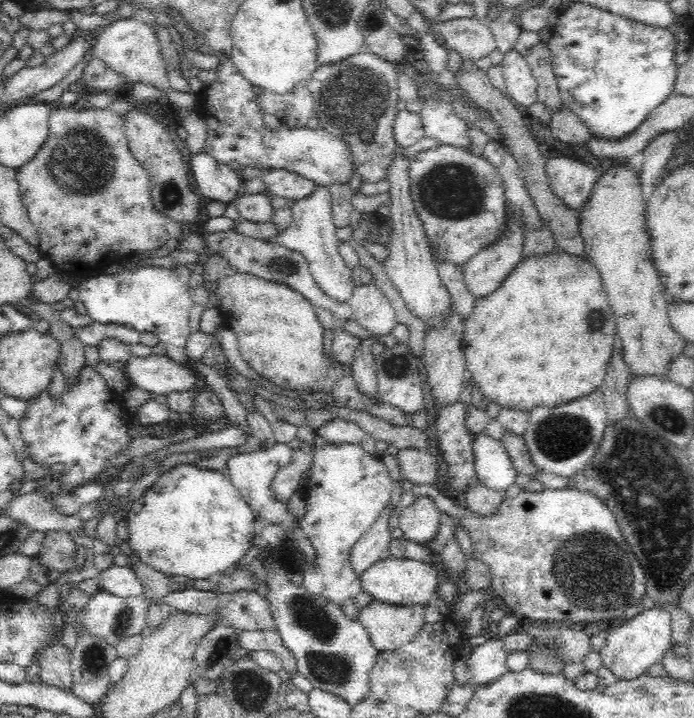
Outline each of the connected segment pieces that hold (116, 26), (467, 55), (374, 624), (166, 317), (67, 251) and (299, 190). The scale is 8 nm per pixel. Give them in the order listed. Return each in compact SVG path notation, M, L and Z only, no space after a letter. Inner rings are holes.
M135 16L116 19L104 28L96 38L92 56L99 58L108 68L127 78L130 84L142 82L142 84L152 84L156 88L164 88L164 91L172 92L166 74L166 61L160 55L158 37L150 25Z
M415 11L406 19L406 22L419 34L421 32L441 34L447 46L456 50L464 59L477 61L497 49L496 39L490 27L484 25L475 16L453 18L447 21L437 20L435 23L430 23L420 12Z
M373 600L358 610L358 620L379 652L408 644L424 626L422 605L390 605Z
M152 264L112 276L102 273L79 284L79 300L83 302L93 323L118 324L134 328L138 333L152 333L167 349L165 356L183 365L189 361L185 348L191 334L189 314L195 305L187 289L190 273L185 265L169 269Z
M56 108L50 110L48 124L48 138L46 138L44 144L38 148L36 154L24 164L24 166L15 169L19 184L20 201L22 201L22 205L24 205L24 208L28 211L28 218L32 221L32 225L34 225L38 231L38 250L42 258L48 259L62 274L76 277L76 274L90 274L92 268L100 266L104 260L116 260L116 258L124 258L124 256L130 257L135 254L142 254L142 252L152 252L152 250L156 250L156 248L168 249L176 240L180 240L182 224L156 212L152 204L148 173L130 152L128 138L125 135L125 126L120 115L117 115L109 108L81 110L78 108Z
M264 168L260 177L267 191L293 201L310 196L316 186L314 181L284 169Z

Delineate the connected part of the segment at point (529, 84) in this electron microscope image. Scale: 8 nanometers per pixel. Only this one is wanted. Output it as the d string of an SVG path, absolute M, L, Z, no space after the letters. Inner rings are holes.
M516 49L509 50L499 65L505 80L504 93L516 105L531 107L538 101L538 83L525 56Z

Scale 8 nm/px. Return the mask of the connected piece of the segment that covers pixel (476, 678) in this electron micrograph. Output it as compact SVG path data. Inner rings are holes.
M489 638L484 644L472 647L467 660L467 678L479 686L490 684L507 672L508 652L501 639Z

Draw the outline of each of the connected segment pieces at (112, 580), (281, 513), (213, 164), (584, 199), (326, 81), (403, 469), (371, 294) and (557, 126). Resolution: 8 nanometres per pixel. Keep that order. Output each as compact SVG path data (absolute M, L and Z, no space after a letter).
M111 564L97 575L96 580L100 589L122 598L143 594L143 584L128 564L125 566Z
M276 443L270 450L261 449L250 453L237 453L235 456L228 458L226 464L226 476L232 482L232 485L240 491L243 499L250 505L256 517L262 517L264 521L269 524L279 524L285 530L287 540L294 544L300 557L302 557L303 565L311 565L315 559L314 549L311 547L308 537L303 534L299 527L298 518L289 513L286 504L277 502L271 489L272 480L276 472L280 468L286 467L290 464L292 458L293 448L288 446L288 443Z
M204 151L188 156L196 188L202 196L228 204L234 200L238 189L244 183L239 172L218 162Z
M552 157L546 161L545 171L550 188L570 209L580 211L588 202L598 172L571 157Z
M360 51L340 62L317 67L305 85L313 96L313 115L318 118L320 128L348 145L362 180L368 183L384 180L398 148L393 126L401 96L395 65L372 52Z
M400 449L395 457L402 479L413 485L432 485L444 492L438 478L439 466L436 463L436 457L428 450Z
M374 282L355 286L348 301L352 307L352 318L374 338L390 335L398 324L394 308Z
M568 107L556 109L549 126L553 136L565 144L582 147L590 140L589 128Z

